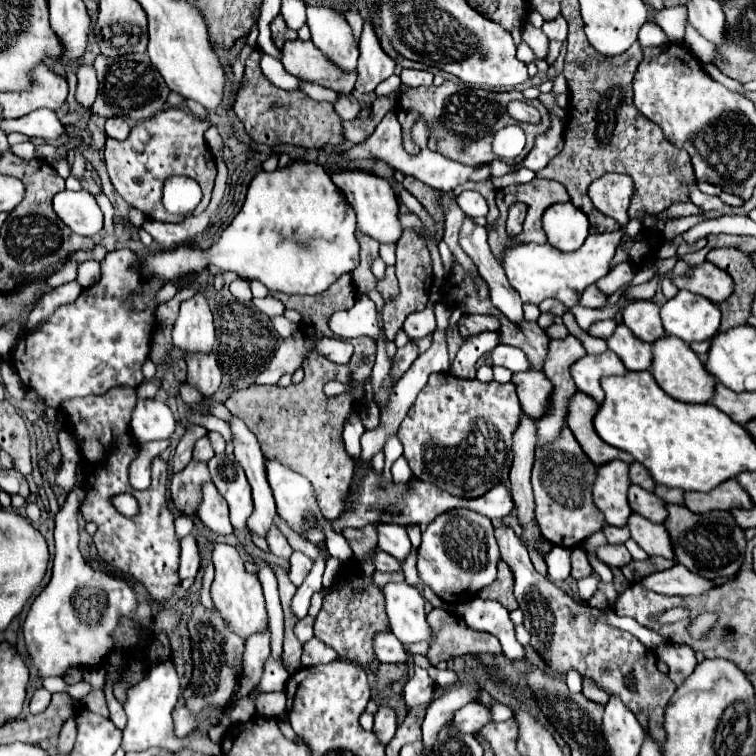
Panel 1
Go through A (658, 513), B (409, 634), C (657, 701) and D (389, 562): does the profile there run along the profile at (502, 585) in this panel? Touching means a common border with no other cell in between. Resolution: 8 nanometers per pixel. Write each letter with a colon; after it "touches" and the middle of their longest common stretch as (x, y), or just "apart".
A: apart
B: apart
C: touches (513, 581)
D: apart

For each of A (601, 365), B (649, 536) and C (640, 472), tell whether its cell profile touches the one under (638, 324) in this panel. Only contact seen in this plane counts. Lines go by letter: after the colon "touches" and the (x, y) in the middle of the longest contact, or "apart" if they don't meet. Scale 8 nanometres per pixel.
A: apart
B: apart
C: apart

